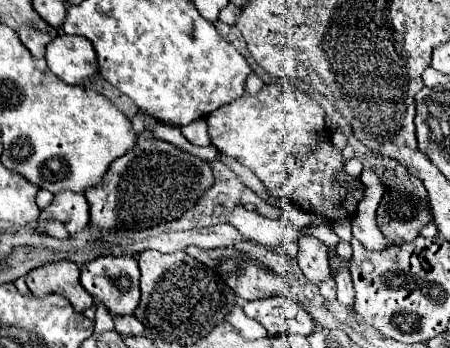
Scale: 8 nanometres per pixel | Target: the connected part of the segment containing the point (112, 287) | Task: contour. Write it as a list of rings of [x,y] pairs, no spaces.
[[[98,257],[80,267],[80,283],[94,299],[98,299],[112,317],[134,315],[140,301],[140,269],[134,257]]]

